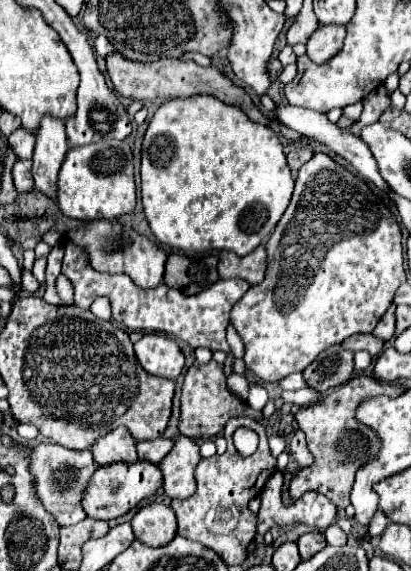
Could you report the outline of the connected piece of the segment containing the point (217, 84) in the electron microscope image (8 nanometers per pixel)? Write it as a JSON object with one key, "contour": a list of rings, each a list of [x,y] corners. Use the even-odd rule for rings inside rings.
{"contour":[[[111,54],[107,58],[107,70],[109,78],[115,86],[115,90],[129,98],[129,100],[155,100],[155,98],[183,98],[183,96],[195,96],[195,94],[207,94],[223,104],[241,108],[253,122],[267,124],[267,118],[259,112],[259,108],[253,104],[253,100],[247,96],[245,90],[231,84],[219,70],[215,68],[201,68],[195,62],[179,62],[177,58],[163,58],[161,62],[141,64],[141,62],[129,62],[127,58],[121,58],[121,54]]]}

